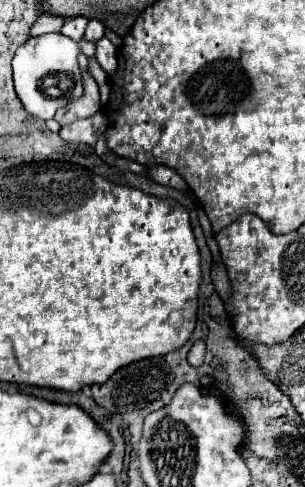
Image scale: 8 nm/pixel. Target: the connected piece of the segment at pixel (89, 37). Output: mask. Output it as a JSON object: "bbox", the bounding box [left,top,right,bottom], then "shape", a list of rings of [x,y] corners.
{"bbox":[84,19,104,43],"shape":[[[92,19],[92,21],[88,23],[88,29],[86,29],[86,35],[84,35],[84,41],[92,41],[92,43],[96,43],[96,41],[100,41],[102,37],[104,37],[104,25],[102,25],[100,21]]]}

